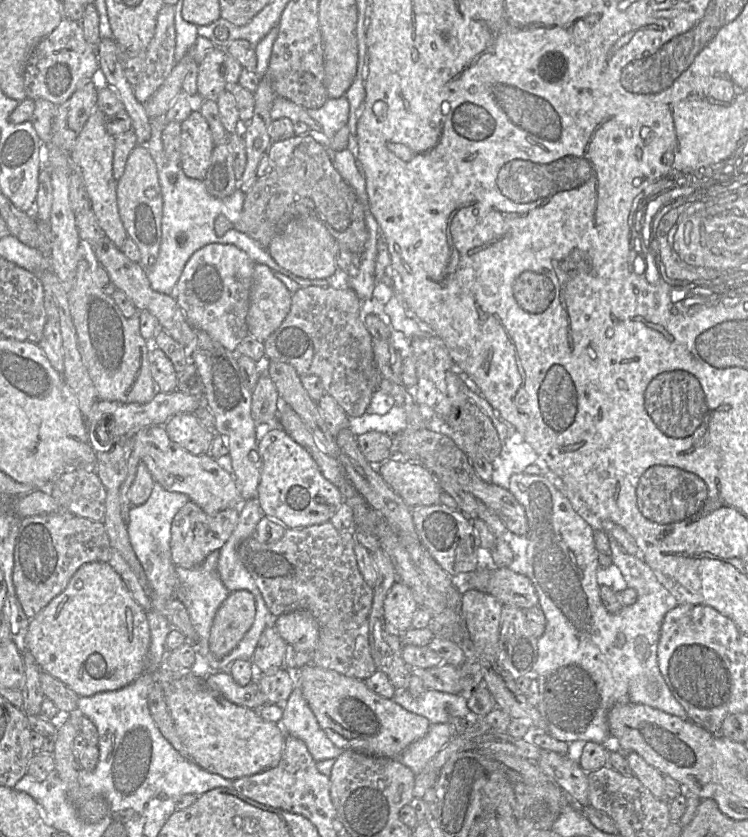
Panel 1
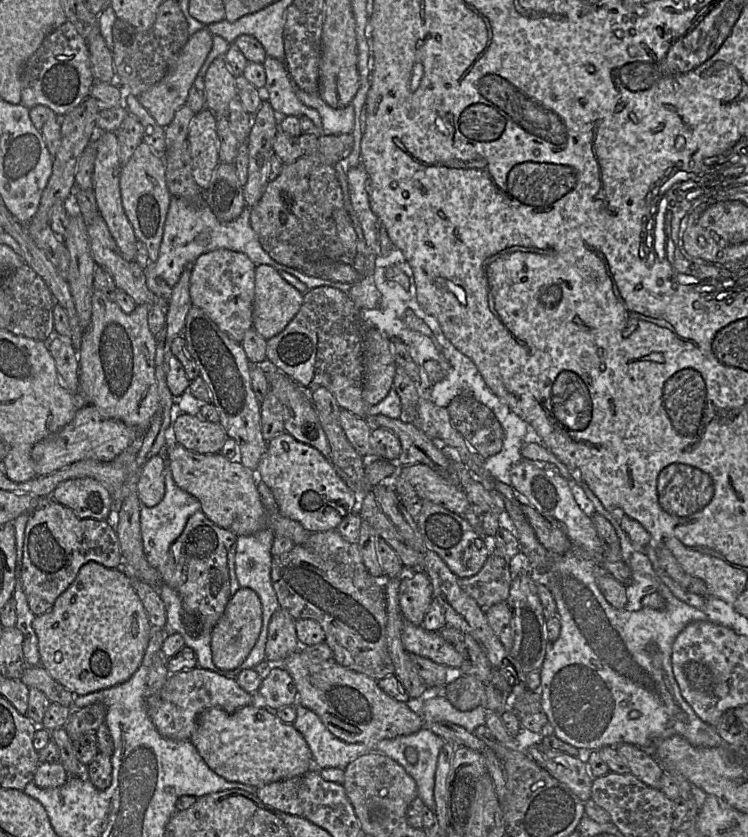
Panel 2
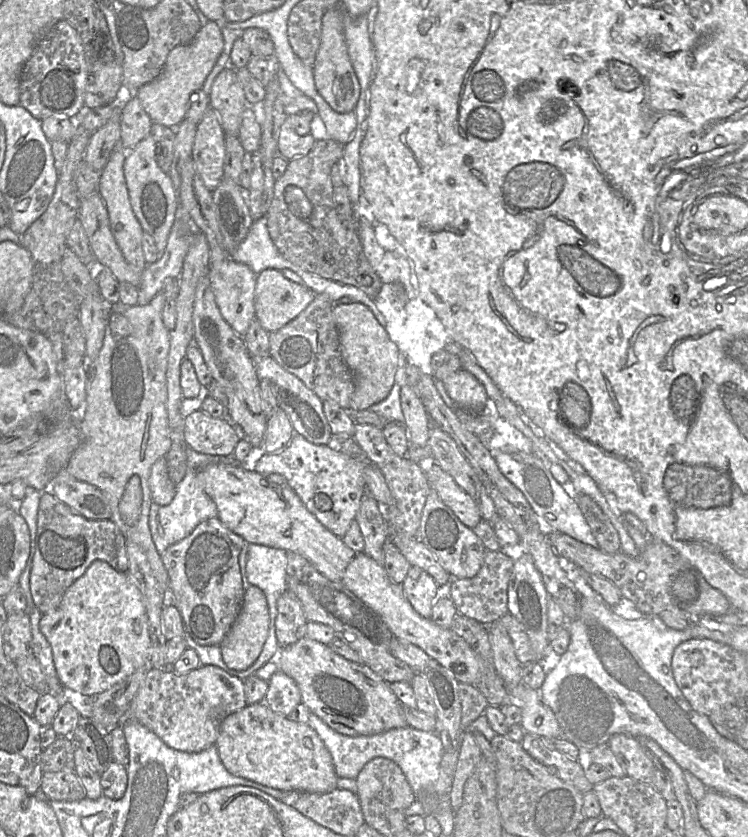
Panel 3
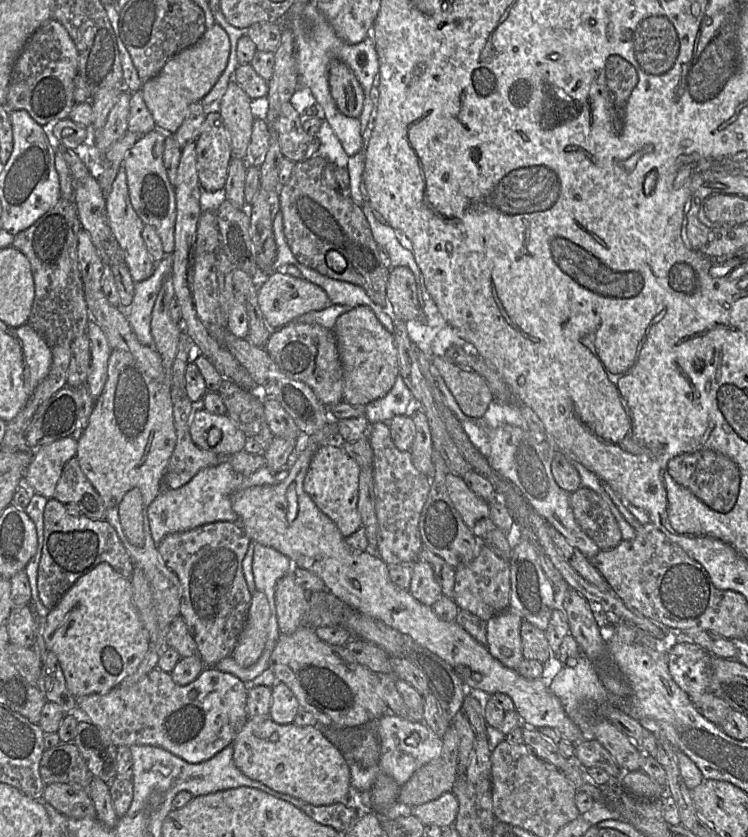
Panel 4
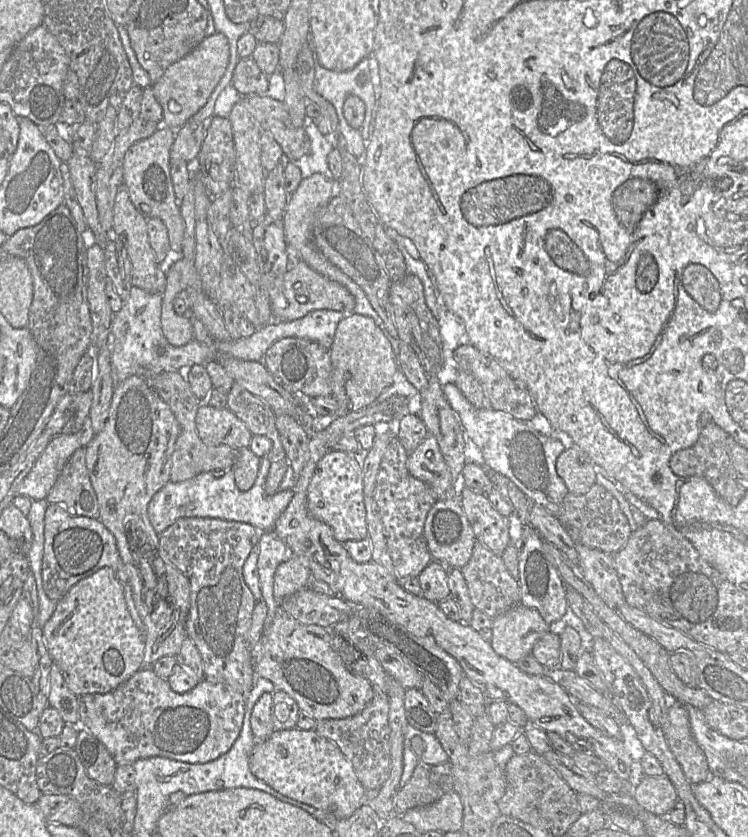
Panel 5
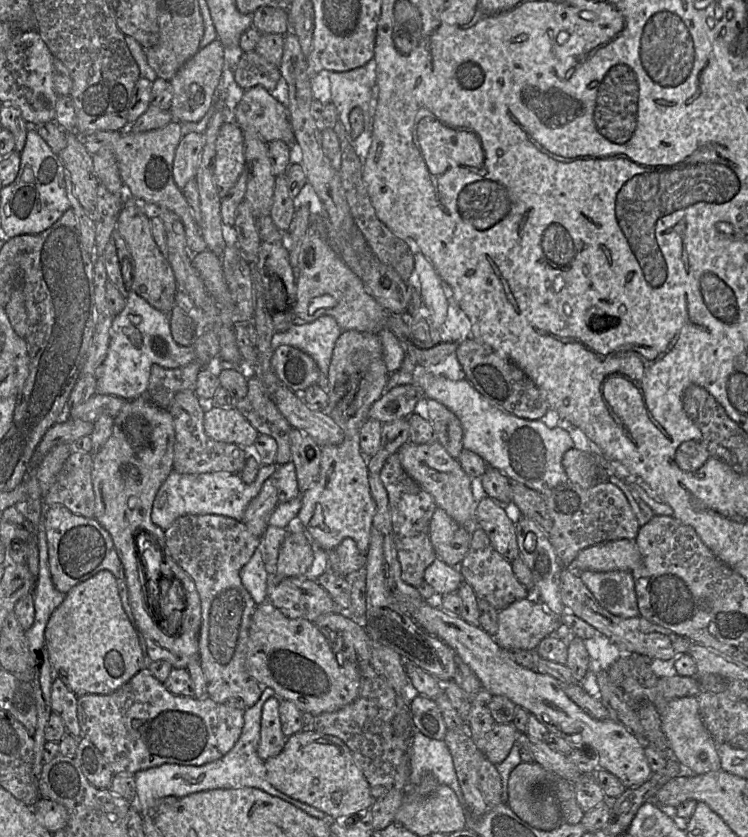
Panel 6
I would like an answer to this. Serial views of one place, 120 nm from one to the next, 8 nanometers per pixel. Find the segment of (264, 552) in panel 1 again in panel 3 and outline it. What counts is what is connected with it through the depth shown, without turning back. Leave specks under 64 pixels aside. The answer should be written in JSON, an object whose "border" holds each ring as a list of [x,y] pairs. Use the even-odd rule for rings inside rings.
{"border":[[[307,564],[300,574],[288,575],[287,589],[299,599],[307,621],[330,626],[334,630],[335,636],[355,650],[362,663],[385,682],[411,682],[416,672],[390,652],[393,634],[380,616],[350,590],[338,582],[329,580],[312,564]]]}

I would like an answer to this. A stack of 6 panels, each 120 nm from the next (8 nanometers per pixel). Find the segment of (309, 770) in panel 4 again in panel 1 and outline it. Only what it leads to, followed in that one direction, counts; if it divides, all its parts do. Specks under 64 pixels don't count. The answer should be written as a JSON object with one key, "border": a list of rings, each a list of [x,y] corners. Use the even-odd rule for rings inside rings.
{"border":[[[163,666],[158,671],[154,672],[154,676],[155,676],[155,682],[159,682],[163,688],[166,703],[168,705],[171,717],[174,721],[177,735],[179,736],[183,746],[186,749],[187,758],[189,758],[191,761],[196,763],[199,767],[201,767],[202,769],[210,773],[218,774],[230,780],[235,780],[237,778],[250,776],[250,775],[254,775],[254,774],[266,771],[268,769],[276,767],[279,764],[281,756],[282,756],[282,752],[284,749],[285,737],[286,737],[286,733],[283,730],[283,728],[279,725],[279,723],[265,721],[258,714],[257,710],[230,702],[219,692],[209,688],[203,680],[204,677],[196,676],[192,672],[192,670],[172,671],[168,667]]]}

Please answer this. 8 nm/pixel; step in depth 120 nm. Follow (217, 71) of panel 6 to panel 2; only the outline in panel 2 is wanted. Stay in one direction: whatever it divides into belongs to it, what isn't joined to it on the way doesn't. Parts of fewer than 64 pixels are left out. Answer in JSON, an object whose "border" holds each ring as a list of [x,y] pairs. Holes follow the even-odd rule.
{"border":[[[202,28],[191,35],[165,76],[138,96],[140,104],[150,113],[159,126],[168,126],[176,111],[186,104],[189,90],[212,48],[212,39],[213,35],[207,28]]]}

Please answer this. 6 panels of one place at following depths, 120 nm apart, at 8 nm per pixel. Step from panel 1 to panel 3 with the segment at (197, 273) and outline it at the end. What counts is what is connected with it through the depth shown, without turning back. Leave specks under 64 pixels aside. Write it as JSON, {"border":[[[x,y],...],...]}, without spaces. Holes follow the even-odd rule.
{"border":[[[209,258],[207,275],[222,317],[238,336],[244,337],[251,322],[256,318],[254,292],[257,274],[246,264],[236,262],[231,258],[211,264]]]}

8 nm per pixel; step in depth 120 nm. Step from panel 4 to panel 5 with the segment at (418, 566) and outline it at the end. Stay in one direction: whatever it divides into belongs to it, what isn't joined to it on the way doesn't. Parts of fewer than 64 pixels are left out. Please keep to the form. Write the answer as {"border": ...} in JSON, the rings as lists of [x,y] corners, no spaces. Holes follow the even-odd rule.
{"border":[[[432,559],[417,577],[422,589],[422,597],[436,603],[450,597],[448,568],[445,564]]]}

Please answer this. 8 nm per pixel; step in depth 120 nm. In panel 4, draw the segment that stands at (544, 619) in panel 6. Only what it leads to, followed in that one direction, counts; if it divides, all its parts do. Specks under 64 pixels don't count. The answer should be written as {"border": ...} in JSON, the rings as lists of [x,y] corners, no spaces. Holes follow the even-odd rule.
{"border":[[[508,609],[487,621],[487,648],[505,667],[517,670],[524,660],[520,635],[524,619]]]}

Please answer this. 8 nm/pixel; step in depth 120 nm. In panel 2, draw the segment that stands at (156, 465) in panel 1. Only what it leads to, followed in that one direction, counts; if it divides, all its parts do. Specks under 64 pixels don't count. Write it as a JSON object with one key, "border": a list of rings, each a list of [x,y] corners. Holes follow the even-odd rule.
{"border":[[[175,442],[167,448],[167,460],[176,485],[196,497],[201,503],[201,511],[216,525],[233,532],[237,536],[251,535],[262,529],[270,529],[275,536],[284,536],[294,544],[304,543],[310,535],[299,522],[278,512],[268,513],[263,506],[256,486],[256,471],[253,471],[240,461],[231,461],[220,453],[200,454],[184,448]]]}

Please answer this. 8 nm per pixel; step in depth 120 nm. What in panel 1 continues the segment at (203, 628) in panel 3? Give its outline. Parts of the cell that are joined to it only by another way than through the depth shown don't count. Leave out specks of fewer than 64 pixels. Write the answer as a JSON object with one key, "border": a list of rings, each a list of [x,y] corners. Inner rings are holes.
{"border":[[[190,500],[175,515],[171,527],[171,557],[175,566],[193,568],[201,564],[215,550],[220,550],[236,528],[239,509],[228,508],[214,515],[207,514]]]}

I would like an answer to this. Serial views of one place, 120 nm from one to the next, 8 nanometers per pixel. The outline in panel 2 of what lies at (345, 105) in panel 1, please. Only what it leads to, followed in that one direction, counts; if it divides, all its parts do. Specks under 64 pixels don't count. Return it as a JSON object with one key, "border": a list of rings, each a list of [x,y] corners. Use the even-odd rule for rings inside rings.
{"border":[[[292,80],[292,88],[304,106],[317,110],[322,122],[323,135],[340,135],[353,132],[354,107],[352,104],[344,108],[332,108],[319,94],[309,94],[300,89]]]}

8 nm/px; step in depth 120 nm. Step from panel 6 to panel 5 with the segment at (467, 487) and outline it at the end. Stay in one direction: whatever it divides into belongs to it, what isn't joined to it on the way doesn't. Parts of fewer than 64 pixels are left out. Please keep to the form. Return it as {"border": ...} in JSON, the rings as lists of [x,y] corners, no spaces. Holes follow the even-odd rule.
{"border":[[[428,434],[423,442],[408,453],[410,474],[428,485],[437,499],[442,499],[452,487],[452,475],[441,454],[436,438]]]}

